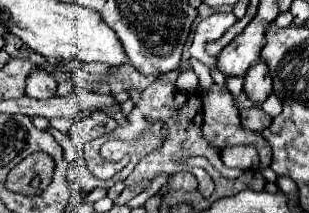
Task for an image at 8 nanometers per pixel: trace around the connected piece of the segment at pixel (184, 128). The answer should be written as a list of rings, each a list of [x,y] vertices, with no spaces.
[[[161,79],[153,81],[147,89],[141,91],[140,99],[133,110],[127,115],[129,125],[127,127],[117,127],[115,131],[109,133],[109,137],[119,140],[131,141],[137,139],[142,131],[145,130],[145,125],[149,121],[163,121],[165,125],[169,125],[169,137],[165,141],[165,145],[161,145],[161,149],[157,149],[157,153],[151,153],[147,157],[143,157],[139,161],[139,165],[135,167],[135,171],[125,179],[125,187],[137,185],[137,183],[145,183],[145,189],[149,187],[149,183],[153,181],[153,177],[165,173],[165,157],[191,157],[191,155],[201,155],[205,159],[209,159],[209,163],[221,171],[223,177],[227,179],[235,179],[241,177],[245,171],[243,169],[227,169],[221,163],[221,151],[215,149],[209,141],[205,141],[201,127],[203,127],[203,105],[201,105],[201,97],[197,93],[181,93],[175,83],[165,83]]]

